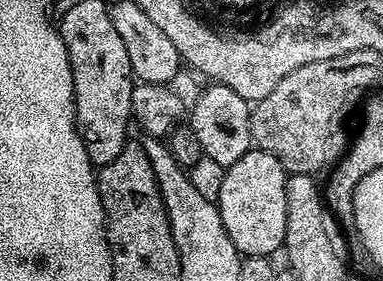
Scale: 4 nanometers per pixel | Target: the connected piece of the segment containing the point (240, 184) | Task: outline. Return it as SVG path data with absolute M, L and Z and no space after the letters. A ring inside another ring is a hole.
M251 148L240 160L225 169L224 182L216 201L224 232L236 244L239 255L270 258L286 244L286 169L268 152Z

